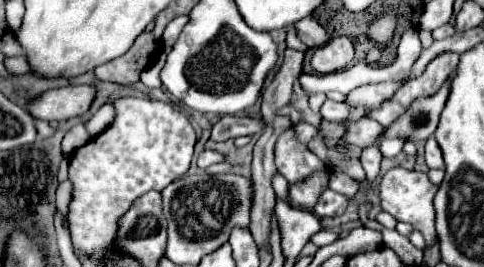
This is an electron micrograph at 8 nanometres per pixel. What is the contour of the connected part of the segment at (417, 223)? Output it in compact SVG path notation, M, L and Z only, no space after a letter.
M393 167L385 173L381 181L381 207L383 211L391 213L397 221L413 225L425 237L425 249L433 247L437 241L435 235L435 209L433 209L433 195L437 193L437 185L433 185L425 173L407 171L403 167Z

